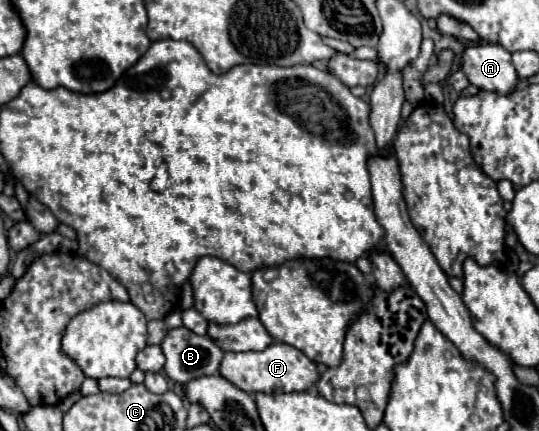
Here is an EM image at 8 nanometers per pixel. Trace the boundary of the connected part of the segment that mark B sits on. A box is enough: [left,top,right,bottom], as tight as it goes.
[160,327,224,385]

